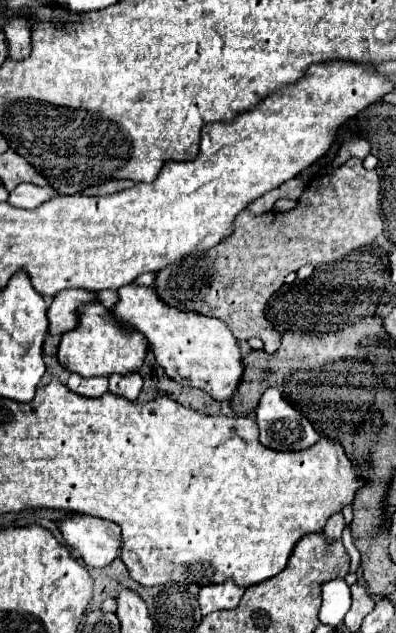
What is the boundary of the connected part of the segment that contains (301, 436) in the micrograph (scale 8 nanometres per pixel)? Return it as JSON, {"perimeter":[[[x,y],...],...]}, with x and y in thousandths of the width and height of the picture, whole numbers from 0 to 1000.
{"perimeter":[[[674,613],[644,648],[659,701],[689,711],[770,711],[806,695],[790,670],[699,613]]]}

